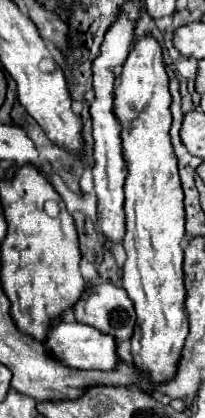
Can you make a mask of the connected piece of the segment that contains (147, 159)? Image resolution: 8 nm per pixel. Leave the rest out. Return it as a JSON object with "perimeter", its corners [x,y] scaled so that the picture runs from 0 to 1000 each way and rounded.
{"perimeter":[[[683,91],[585,177],[566,206],[566,278],[595,292],[595,354],[624,392],[605,440],[615,627],[595,636],[595,684],[654,722],[673,766],[644,804],[644,861],[741,914],[820,909],[868,871],[878,837],[917,804],[917,751],[898,737],[898,459],[868,426],[859,373],[829,344],[829,220],[790,110],[761,91]]]}

